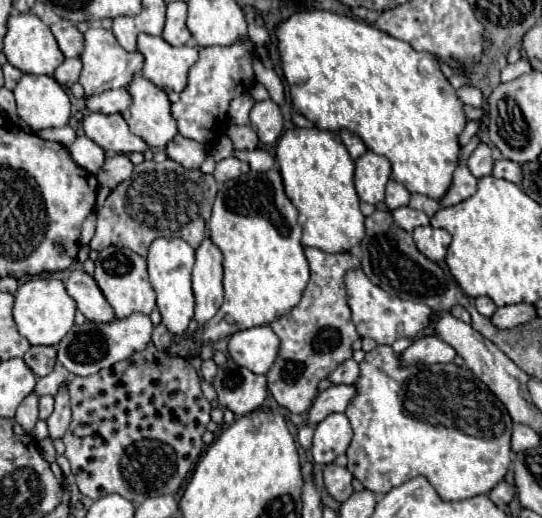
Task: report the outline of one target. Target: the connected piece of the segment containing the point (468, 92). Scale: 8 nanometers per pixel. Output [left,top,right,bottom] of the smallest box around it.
[457,87,485,109]

